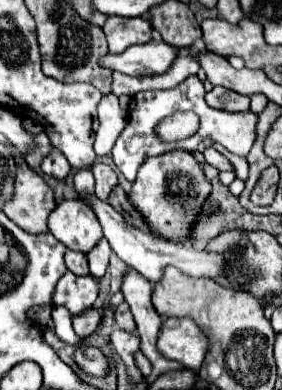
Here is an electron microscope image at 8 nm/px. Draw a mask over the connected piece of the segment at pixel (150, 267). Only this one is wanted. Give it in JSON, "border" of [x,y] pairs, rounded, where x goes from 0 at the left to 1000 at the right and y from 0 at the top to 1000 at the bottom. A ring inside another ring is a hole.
{"border":[[[319,495],[319,500],[284,500],[284,510],[298,510],[326,536],[333,546],[348,551],[355,562],[355,577],[369,587],[369,608],[383,613],[397,644],[454,679],[468,679],[482,695],[496,695],[518,715],[532,721],[560,721],[582,685],[589,679],[617,679],[631,685],[638,695],[652,695],[660,705],[681,705],[681,710],[738,710],[738,715],[759,715],[773,726],[794,726],[794,664],[780,664],[780,654],[752,654],[752,649],[730,649],[730,644],[681,644],[667,633],[645,633],[631,623],[610,623],[610,618],[589,618],[589,613],[567,613],[567,608],[546,608],[546,603],[525,603],[468,577],[447,572],[447,562],[433,556],[426,541],[411,541],[383,515],[362,515],[340,505],[340,495]]]}

